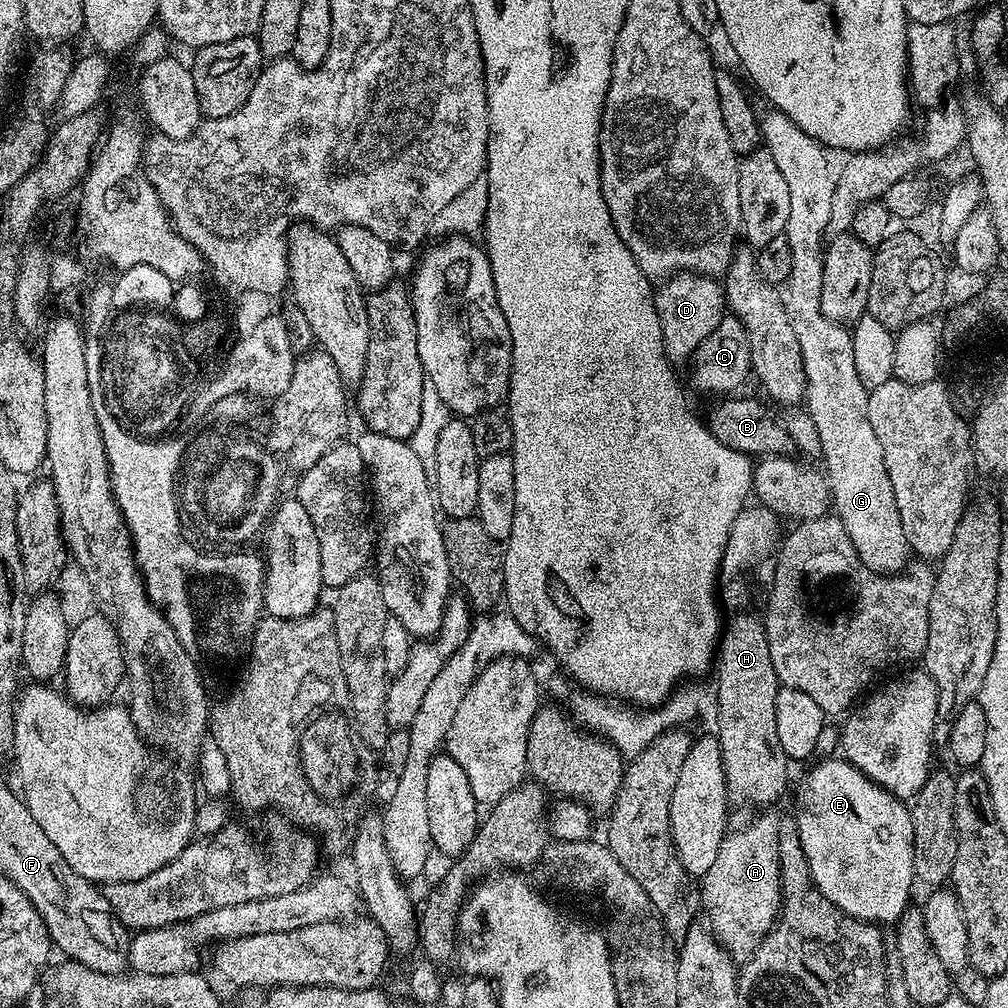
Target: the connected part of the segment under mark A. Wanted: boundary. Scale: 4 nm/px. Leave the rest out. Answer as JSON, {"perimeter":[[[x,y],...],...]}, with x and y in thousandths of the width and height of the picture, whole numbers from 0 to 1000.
{"perimeter":[[[768,808],[767,810],[754,810],[751,813],[743,815],[739,821],[734,821],[723,824],[719,828],[716,839],[712,843],[712,851],[708,851],[708,857],[704,860],[704,863],[696,870],[696,901],[700,906],[702,904],[702,913],[700,912],[701,920],[706,922],[707,929],[713,933],[715,938],[722,943],[722,947],[726,949],[727,953],[737,954],[744,951],[750,944],[750,940],[761,931],[762,926],[770,920],[770,914],[774,908],[774,898],[776,896],[776,890],[774,887],[774,860],[772,859],[772,815],[774,810]]]}

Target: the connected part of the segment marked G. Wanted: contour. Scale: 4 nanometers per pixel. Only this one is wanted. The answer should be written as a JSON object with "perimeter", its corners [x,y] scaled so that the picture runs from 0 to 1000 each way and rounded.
{"perimeter":[[[771,107],[759,108],[752,115],[754,138],[784,188],[784,216],[776,232],[784,240],[786,270],[777,283],[776,293],[780,312],[784,312],[784,323],[788,323],[792,343],[796,343],[796,361],[800,363],[802,380],[800,408],[812,426],[823,500],[827,511],[839,522],[839,530],[843,530],[851,554],[868,567],[892,569],[903,559],[903,545],[887,498],[887,482],[883,482],[879,470],[875,440],[871,438],[871,431],[867,431],[867,423],[863,423],[863,386],[851,375],[847,364],[844,328],[815,312],[815,268],[829,184],[827,167],[821,164],[822,152],[816,143],[804,137],[800,129],[784,121]]]}

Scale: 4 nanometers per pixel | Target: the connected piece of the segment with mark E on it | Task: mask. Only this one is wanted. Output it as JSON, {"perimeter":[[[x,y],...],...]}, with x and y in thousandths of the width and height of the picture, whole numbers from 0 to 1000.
{"perimeter":[[[837,752],[831,754],[817,754],[814,758],[810,758],[798,770],[798,779],[794,782],[794,787],[790,790],[790,798],[794,803],[788,806],[792,815],[792,827],[796,831],[796,843],[800,843],[800,855],[804,859],[806,873],[821,894],[831,903],[843,907],[852,913],[859,913],[863,917],[878,919],[877,917],[888,918],[893,910],[903,901],[901,888],[905,885],[907,878],[907,815],[904,814],[905,807],[902,799],[896,793],[885,790],[875,780],[868,778],[859,768],[855,767],[847,759],[842,758]]]}

